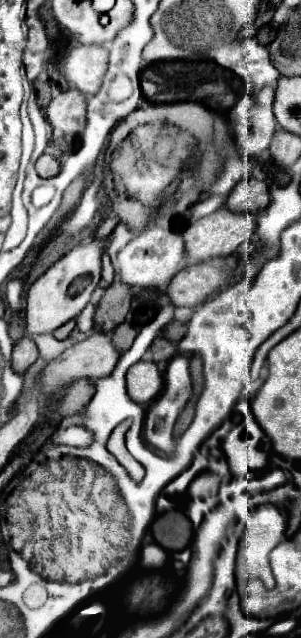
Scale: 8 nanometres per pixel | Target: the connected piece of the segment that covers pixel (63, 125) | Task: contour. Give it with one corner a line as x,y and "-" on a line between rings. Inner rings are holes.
70,88
60,92
48,106
50,124
62,134
78,134
86,126
86,96

